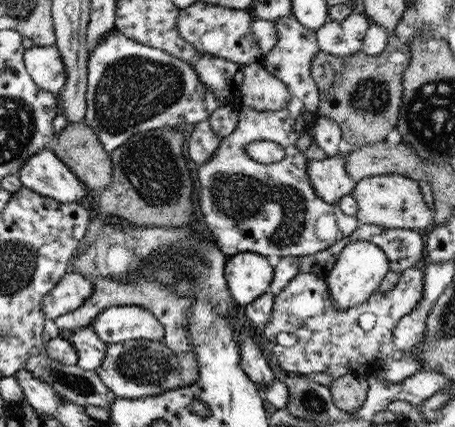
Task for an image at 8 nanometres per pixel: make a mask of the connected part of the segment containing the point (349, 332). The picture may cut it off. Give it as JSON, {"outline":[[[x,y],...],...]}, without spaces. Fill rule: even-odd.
{"outline":[[[427,262],[404,270],[399,276],[399,282],[395,288],[388,291],[377,291],[372,297],[362,303],[353,306],[348,310],[338,310],[332,301],[332,294],[328,291],[327,279],[306,272],[299,273],[283,290],[275,296],[272,305],[272,316],[263,328],[264,334],[270,342],[275,344],[275,350],[280,363],[280,369],[289,375],[307,376],[327,372],[332,374],[332,378],[337,379],[344,375],[356,375],[360,377],[370,377],[378,373],[382,361],[391,356],[398,356],[394,343],[394,328],[399,324],[400,318],[412,313],[418,302],[424,298],[424,281],[426,275],[424,269]],[[280,332],[290,332],[296,336],[296,344],[290,347],[281,348],[276,344],[276,335]]]}

